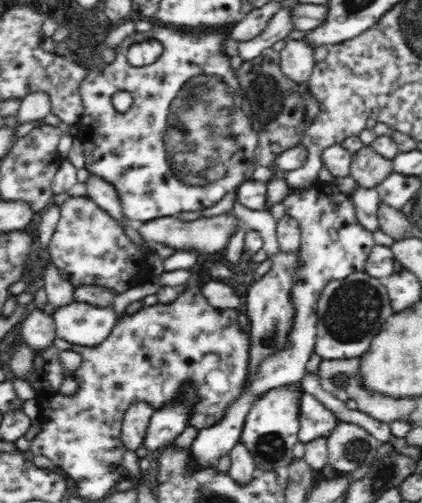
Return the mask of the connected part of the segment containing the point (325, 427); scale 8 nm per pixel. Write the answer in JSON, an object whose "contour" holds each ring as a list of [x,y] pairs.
{"contour":[[[301,390],[298,395],[296,419],[299,419],[299,442],[306,444],[307,441],[320,435],[329,437],[332,427],[339,418],[335,417],[335,414],[327,409],[314,394]]]}

